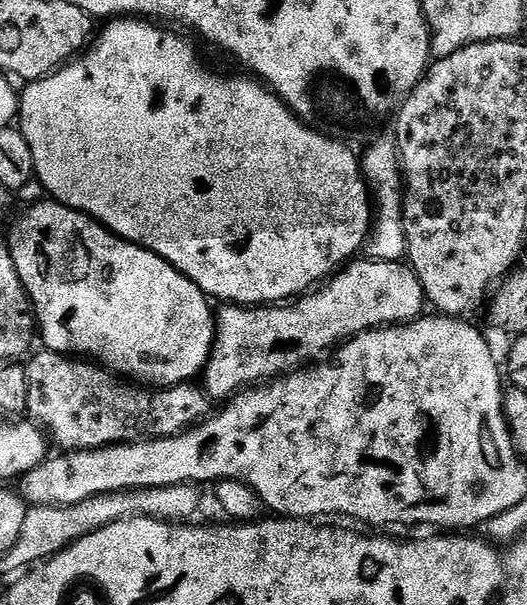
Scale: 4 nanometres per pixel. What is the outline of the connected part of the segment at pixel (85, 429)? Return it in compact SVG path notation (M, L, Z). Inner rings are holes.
M47 349L38 351L26 363L28 384L30 385L27 414L43 428L55 446L56 443L60 446L57 448L61 452L93 451L99 447L112 447L116 443L127 443L149 437L165 439L171 435L181 435L188 428L209 418L210 400L203 386L180 383L176 387L151 391L117 377L113 372L95 362L81 361L79 358L67 355L57 355L56 352Z

